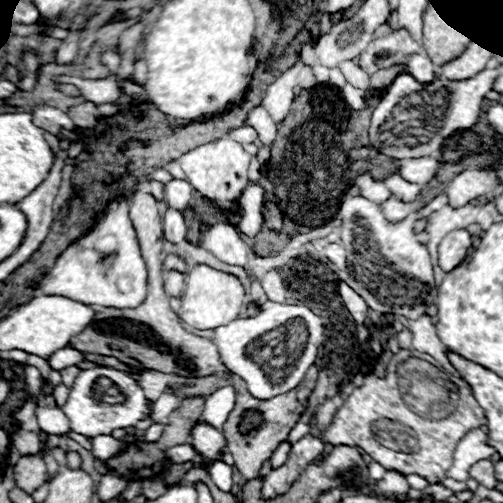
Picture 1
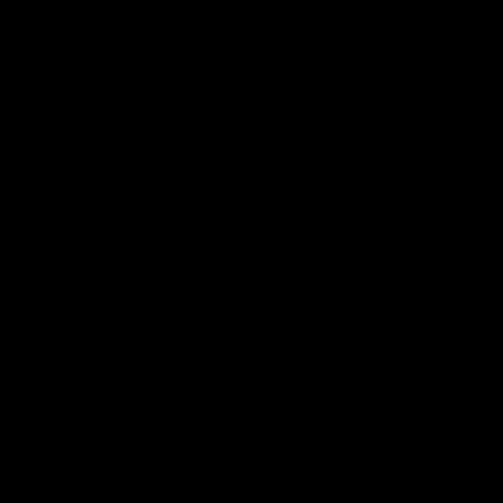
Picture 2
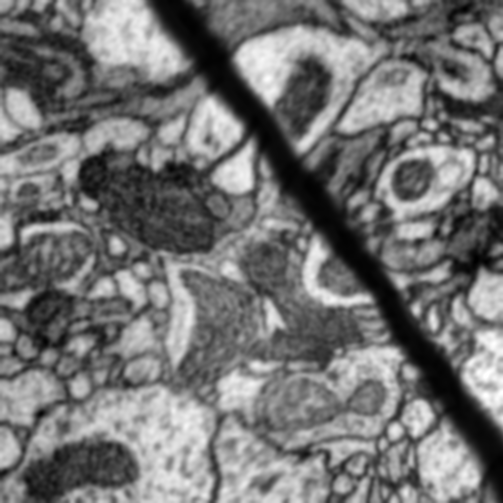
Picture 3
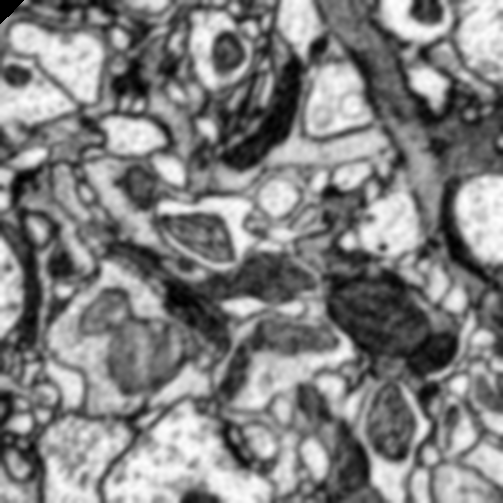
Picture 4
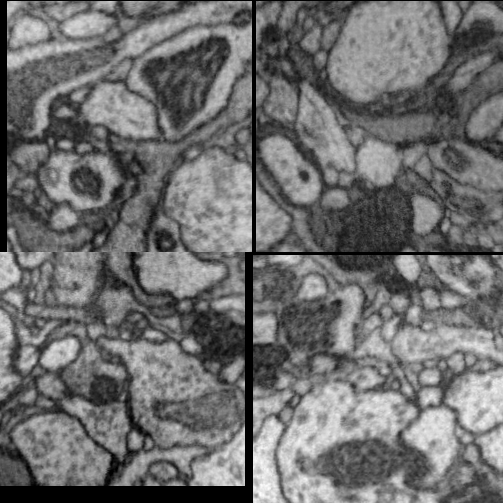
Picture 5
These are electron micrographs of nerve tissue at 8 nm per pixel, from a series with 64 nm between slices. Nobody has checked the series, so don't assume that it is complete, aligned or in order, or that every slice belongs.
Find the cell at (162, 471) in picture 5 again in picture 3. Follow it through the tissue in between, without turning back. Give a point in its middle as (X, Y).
(356, 466)

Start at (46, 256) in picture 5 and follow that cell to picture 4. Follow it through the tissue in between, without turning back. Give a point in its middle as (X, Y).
(24, 100)

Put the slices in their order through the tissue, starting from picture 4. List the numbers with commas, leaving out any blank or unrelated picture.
4, 1, 3, 5

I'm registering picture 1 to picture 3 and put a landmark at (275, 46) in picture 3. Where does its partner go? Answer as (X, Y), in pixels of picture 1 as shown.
(96, 210)

